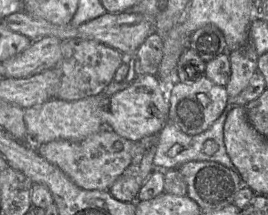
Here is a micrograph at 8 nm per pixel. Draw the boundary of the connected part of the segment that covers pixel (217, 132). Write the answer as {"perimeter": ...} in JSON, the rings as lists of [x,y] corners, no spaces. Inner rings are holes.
{"perimeter":[[[227,104],[221,116],[205,132],[190,136],[183,133],[177,126],[167,121],[159,132],[158,146],[153,158],[154,169],[167,170],[178,168],[190,161],[217,162],[236,171],[224,144],[224,124],[233,104]],[[207,140],[214,140],[218,144],[218,150],[212,154],[205,154],[203,147]]]}

